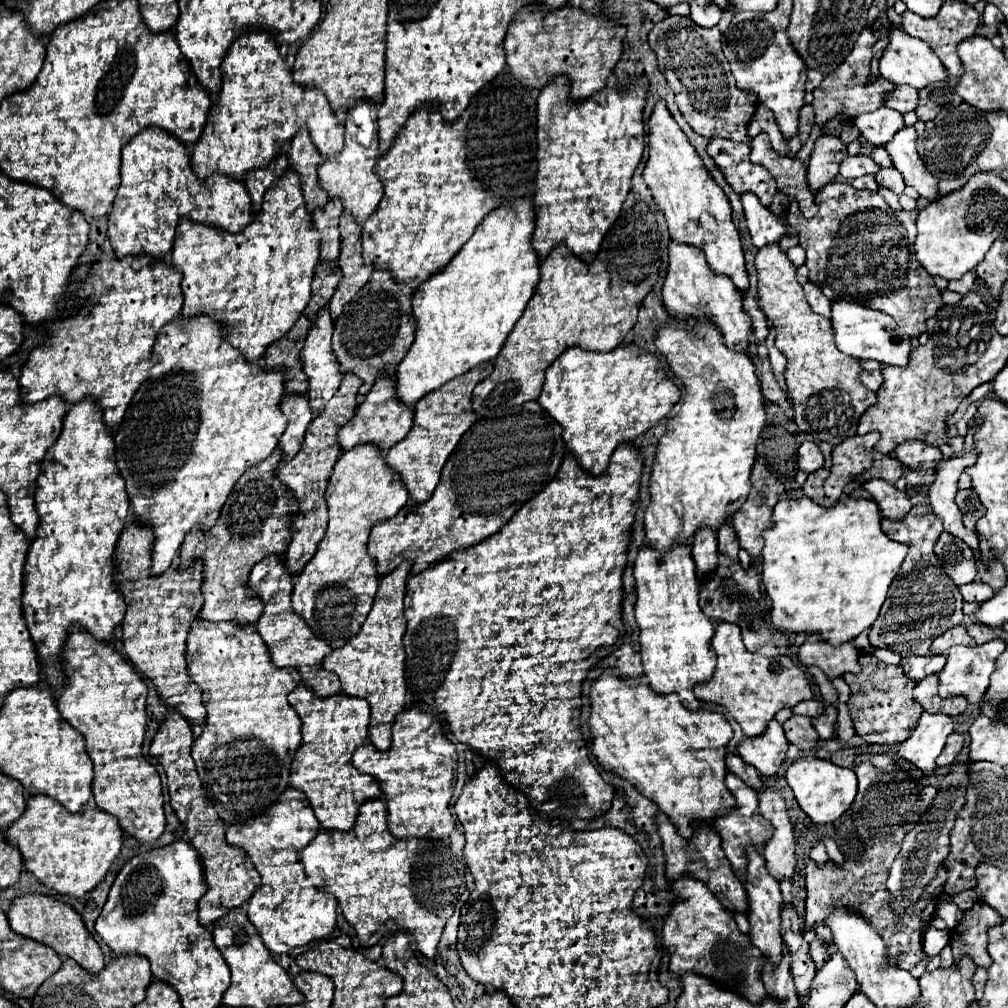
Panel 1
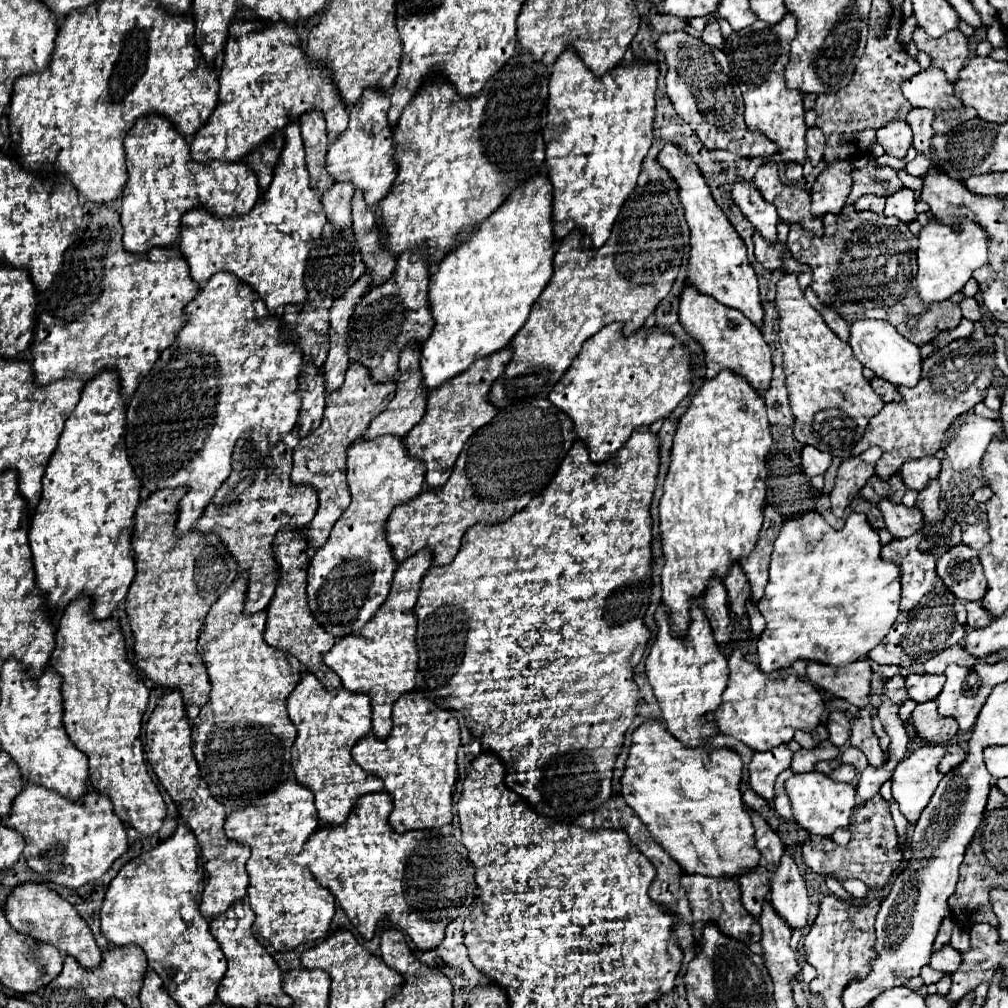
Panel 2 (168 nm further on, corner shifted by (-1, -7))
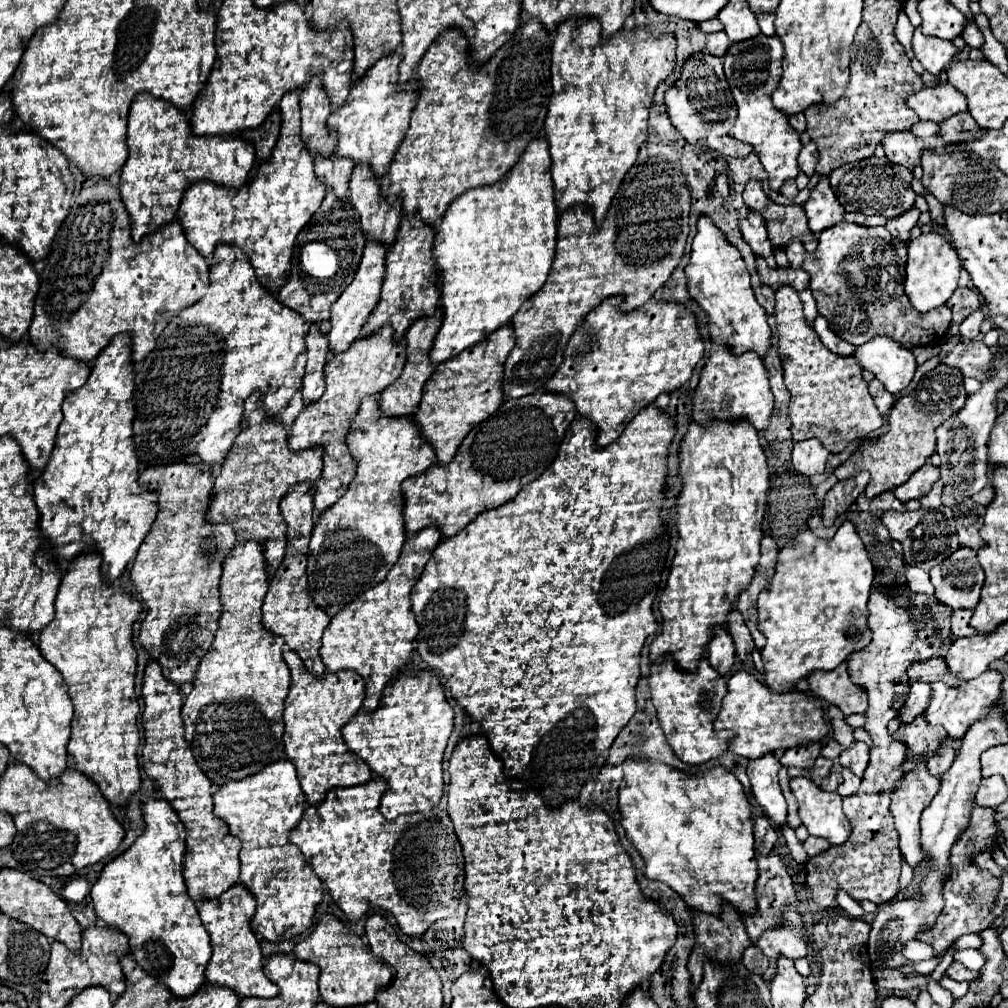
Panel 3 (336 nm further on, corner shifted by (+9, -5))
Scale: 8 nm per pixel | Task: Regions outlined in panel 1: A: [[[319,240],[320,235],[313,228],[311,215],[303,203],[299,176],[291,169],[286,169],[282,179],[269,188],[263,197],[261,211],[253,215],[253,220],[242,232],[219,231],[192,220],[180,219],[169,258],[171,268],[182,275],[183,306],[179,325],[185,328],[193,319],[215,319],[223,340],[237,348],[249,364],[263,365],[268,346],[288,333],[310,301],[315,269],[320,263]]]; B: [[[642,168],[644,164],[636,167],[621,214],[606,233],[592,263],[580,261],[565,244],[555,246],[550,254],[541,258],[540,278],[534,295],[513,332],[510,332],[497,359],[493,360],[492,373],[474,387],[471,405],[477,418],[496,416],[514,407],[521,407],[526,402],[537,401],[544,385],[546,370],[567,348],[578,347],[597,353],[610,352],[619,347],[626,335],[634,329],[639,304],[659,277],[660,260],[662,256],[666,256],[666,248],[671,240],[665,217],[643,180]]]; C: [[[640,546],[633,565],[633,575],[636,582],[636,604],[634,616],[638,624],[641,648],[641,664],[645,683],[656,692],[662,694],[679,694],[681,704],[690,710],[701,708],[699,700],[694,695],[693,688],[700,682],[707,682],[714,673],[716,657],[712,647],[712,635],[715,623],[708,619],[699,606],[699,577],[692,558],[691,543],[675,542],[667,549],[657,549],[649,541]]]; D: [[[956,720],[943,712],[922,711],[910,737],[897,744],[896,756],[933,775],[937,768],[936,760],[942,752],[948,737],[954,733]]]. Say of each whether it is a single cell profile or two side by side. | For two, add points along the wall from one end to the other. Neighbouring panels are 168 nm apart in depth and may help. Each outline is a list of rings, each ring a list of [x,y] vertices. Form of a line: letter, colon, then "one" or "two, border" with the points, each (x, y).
A: one
B: one
C: one
D: one

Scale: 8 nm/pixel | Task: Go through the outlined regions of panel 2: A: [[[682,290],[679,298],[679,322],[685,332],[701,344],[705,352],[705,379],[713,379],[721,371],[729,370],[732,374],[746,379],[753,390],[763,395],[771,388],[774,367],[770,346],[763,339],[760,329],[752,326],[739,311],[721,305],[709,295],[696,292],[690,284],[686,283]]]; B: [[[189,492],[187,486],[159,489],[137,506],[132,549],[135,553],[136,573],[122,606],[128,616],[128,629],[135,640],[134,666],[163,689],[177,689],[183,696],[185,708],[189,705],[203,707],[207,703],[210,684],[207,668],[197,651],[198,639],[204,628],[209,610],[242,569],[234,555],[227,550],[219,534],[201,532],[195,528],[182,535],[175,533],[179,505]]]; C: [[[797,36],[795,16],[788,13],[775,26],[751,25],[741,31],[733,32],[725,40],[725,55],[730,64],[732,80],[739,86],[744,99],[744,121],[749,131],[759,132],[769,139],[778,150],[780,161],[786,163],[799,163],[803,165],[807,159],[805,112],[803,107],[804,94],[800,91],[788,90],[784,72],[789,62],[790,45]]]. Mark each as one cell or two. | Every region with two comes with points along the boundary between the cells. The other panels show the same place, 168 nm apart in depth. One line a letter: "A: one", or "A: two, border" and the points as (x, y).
A: one
B: one
C: one

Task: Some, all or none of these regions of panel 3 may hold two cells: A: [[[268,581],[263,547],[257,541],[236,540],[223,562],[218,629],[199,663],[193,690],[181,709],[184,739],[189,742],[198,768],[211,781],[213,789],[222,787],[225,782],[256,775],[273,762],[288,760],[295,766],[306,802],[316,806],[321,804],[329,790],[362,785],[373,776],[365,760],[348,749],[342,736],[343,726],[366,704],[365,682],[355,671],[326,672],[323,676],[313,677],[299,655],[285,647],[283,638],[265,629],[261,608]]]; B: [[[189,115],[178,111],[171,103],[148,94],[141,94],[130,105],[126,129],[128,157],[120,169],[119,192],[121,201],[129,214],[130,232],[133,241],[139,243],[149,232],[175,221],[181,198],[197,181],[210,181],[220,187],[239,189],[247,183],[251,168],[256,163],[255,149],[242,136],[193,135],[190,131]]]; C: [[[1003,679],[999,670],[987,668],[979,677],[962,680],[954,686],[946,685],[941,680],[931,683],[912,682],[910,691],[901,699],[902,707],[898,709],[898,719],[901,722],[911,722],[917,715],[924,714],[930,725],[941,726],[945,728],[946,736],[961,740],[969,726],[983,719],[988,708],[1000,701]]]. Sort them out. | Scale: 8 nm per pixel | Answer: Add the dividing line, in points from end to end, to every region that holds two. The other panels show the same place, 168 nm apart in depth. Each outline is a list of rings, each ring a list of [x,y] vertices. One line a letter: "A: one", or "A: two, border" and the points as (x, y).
A: two, border (285, 647), (282, 658), (288, 667), (290, 677), (282, 709), (282, 742), (286, 759)
B: one
C: two, border (930, 683), (931, 697), (924, 709), (924, 713)

